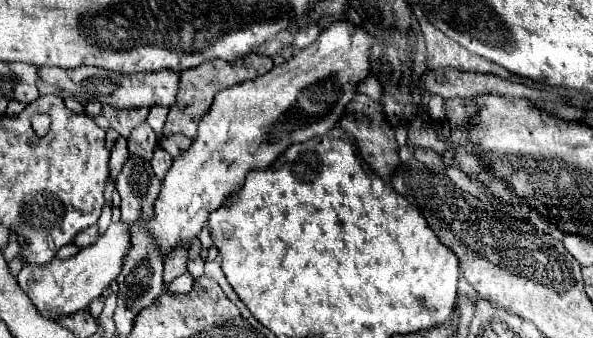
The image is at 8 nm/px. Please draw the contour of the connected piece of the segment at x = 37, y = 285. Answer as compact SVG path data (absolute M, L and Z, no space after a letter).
M117 222L117 224L111 224L109 230L97 238L95 244L79 250L75 256L67 260L55 258L43 266L27 264L17 274L17 282L23 288L23 292L31 298L33 306L41 316L57 320L59 316L69 316L81 308L87 308L89 302L101 296L101 292L121 272L123 256L129 252L129 246L131 246L129 228L127 224Z

